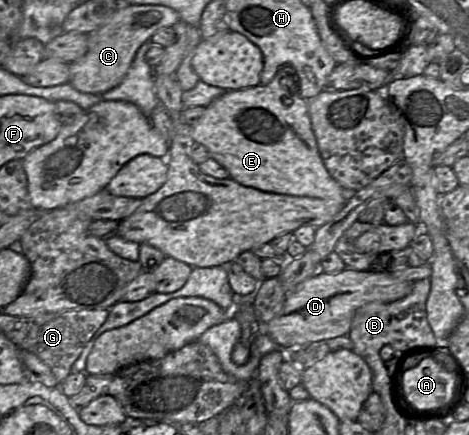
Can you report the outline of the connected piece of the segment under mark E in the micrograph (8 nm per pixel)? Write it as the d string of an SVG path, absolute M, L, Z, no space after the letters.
M283 67L267 85L257 85L256 87L249 87L241 90L226 91L205 108L206 110L203 116L195 125L190 127L191 138L195 142L203 144L209 151L210 157L213 157L214 160L222 165L229 172L230 178L234 181L243 186L268 193L318 199L345 198L345 200L347 200L347 194L350 192L346 192L342 186L330 176L320 156L311 125L307 101L299 94L298 81L291 68Z

